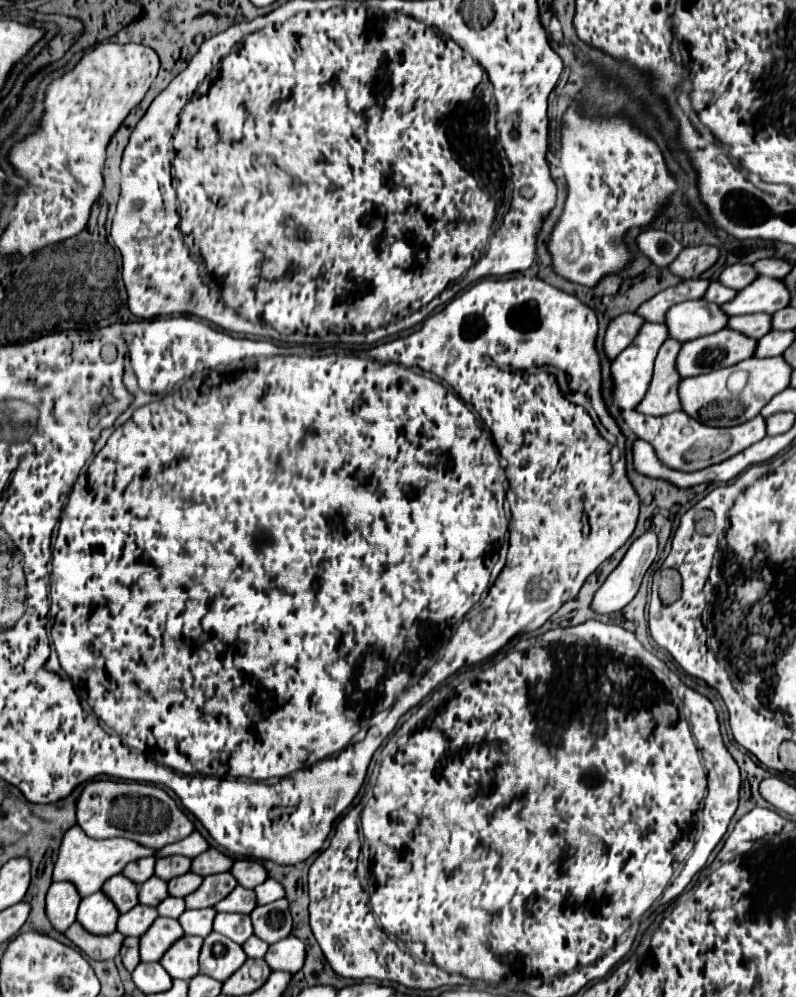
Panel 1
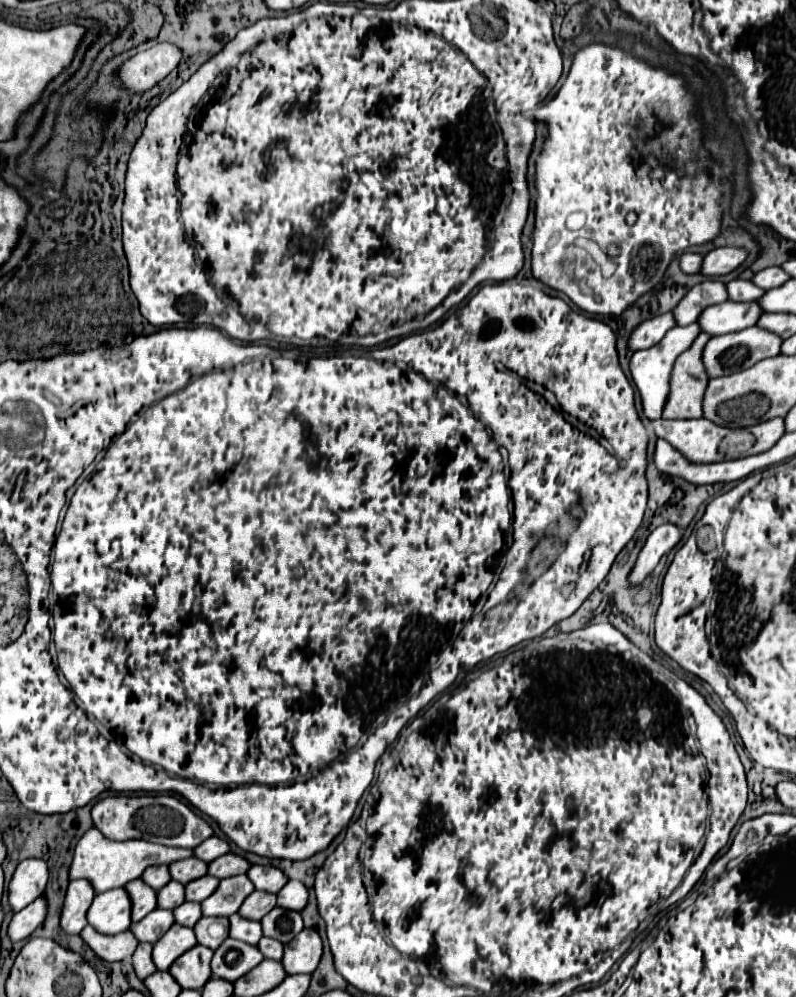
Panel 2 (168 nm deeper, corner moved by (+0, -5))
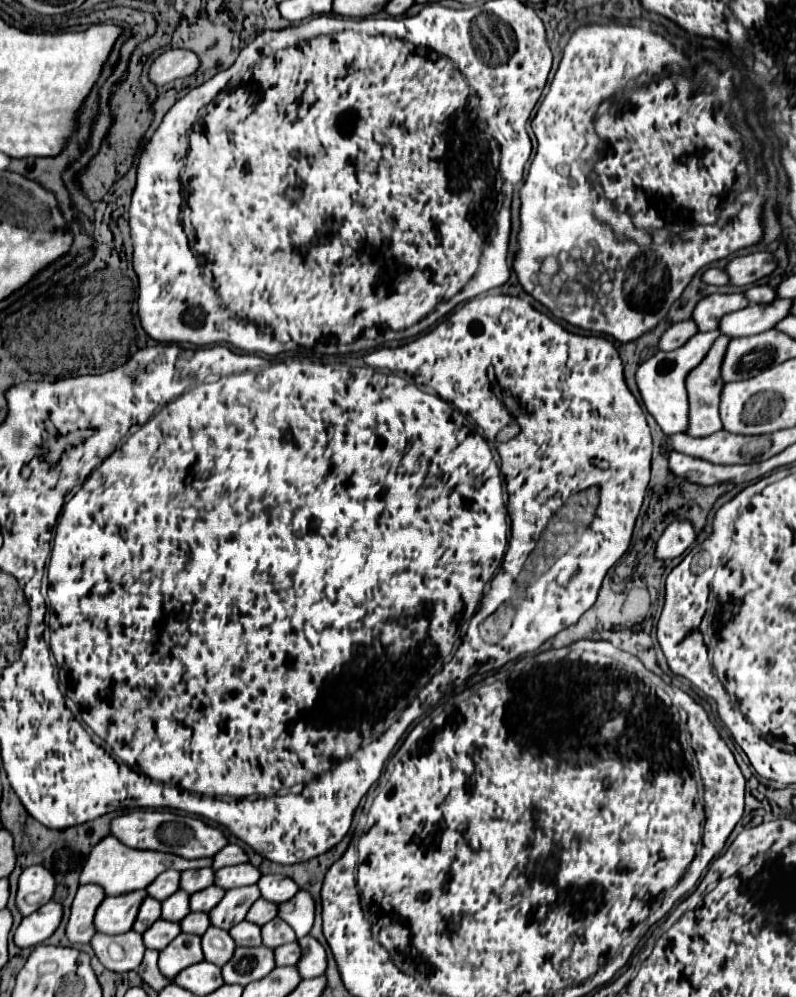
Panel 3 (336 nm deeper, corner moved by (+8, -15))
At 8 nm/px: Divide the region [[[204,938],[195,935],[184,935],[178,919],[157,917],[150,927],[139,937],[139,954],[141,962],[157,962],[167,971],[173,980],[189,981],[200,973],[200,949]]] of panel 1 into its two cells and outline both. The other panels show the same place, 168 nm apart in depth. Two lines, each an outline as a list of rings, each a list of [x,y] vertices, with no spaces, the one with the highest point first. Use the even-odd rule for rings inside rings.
[[[157,917],[150,927],[139,937],[141,962],[157,962],[169,947],[184,936],[178,919]]]
[[[184,935],[163,954],[159,963],[173,980],[189,981],[200,973],[200,949],[204,938]]]

